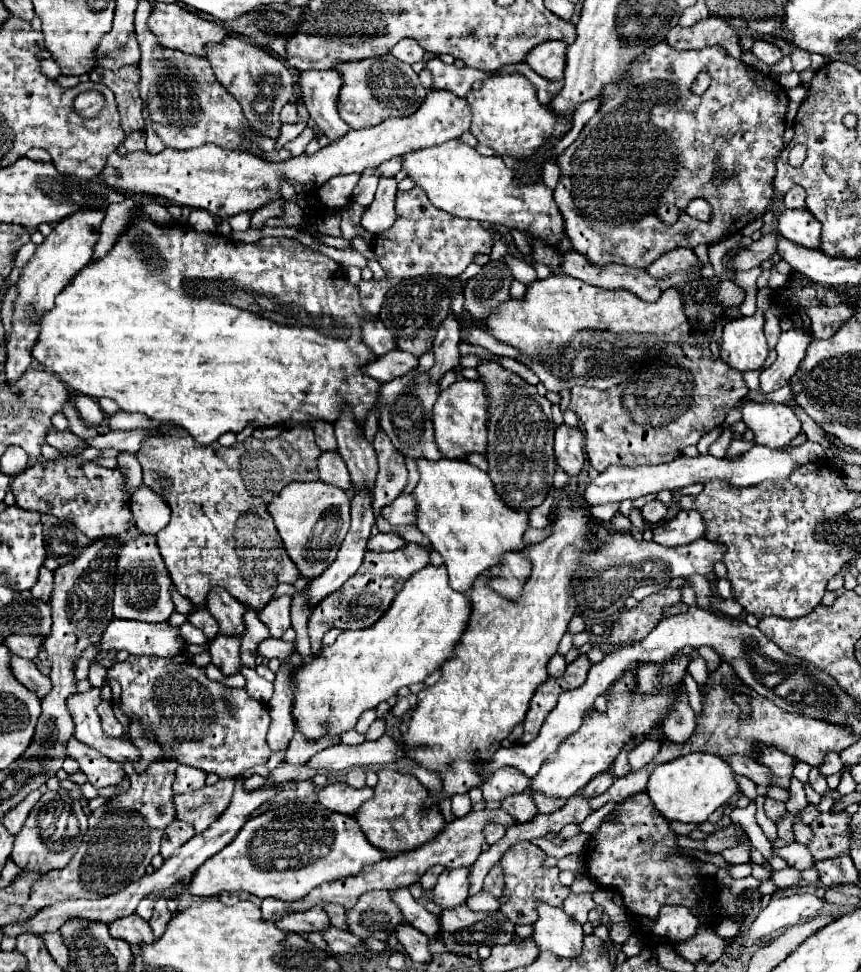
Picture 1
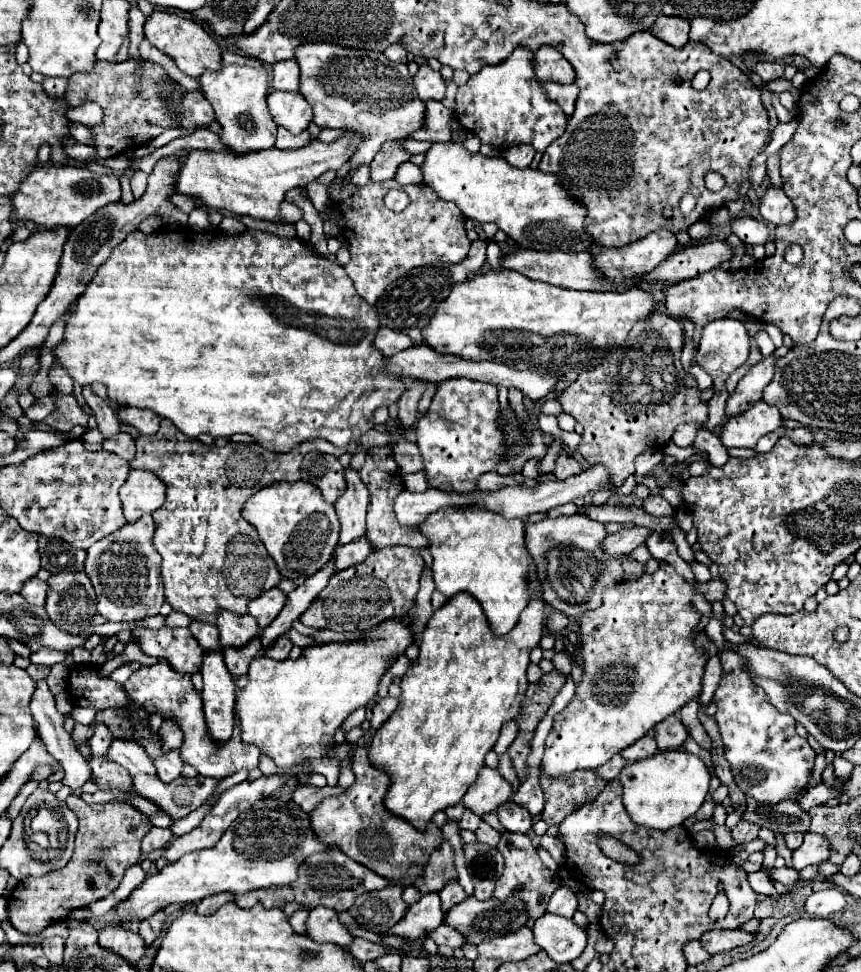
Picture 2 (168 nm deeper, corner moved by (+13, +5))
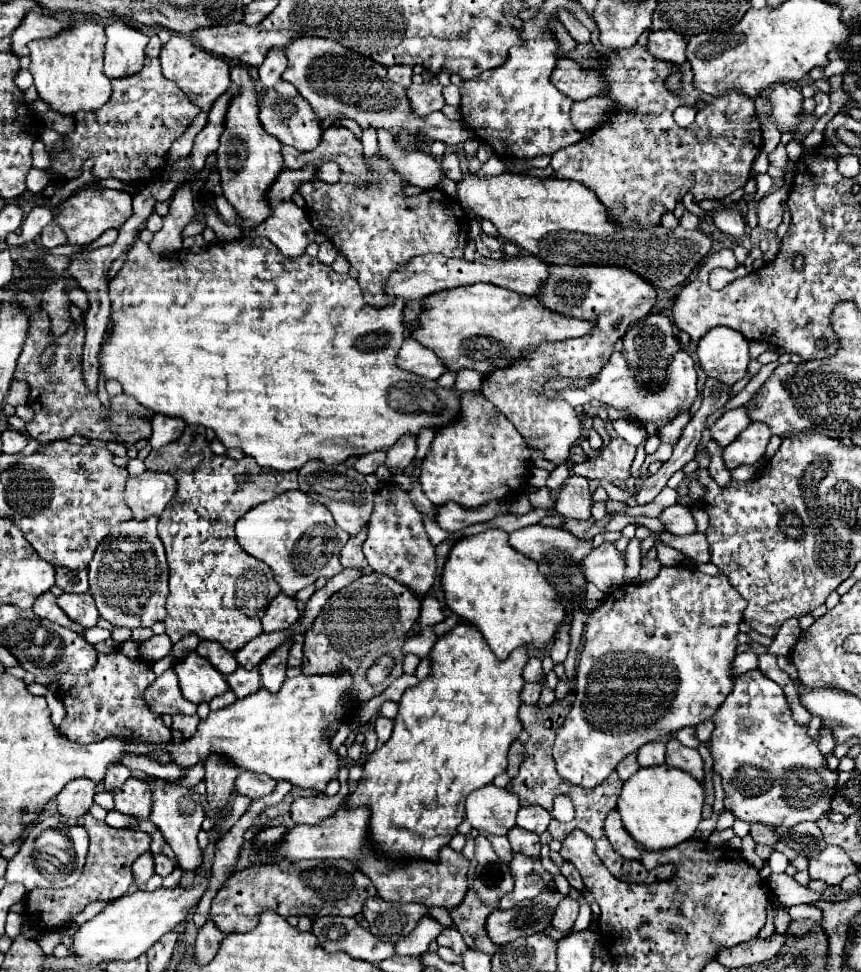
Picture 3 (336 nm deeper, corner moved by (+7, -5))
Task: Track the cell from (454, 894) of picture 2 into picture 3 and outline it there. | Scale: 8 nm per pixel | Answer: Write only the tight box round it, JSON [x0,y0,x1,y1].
[436,925,466,955]

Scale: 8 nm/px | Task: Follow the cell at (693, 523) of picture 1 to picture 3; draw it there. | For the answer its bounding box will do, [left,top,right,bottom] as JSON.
[584,543,626,593]

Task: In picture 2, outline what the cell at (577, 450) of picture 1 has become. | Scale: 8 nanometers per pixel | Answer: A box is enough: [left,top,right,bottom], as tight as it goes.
[554,455,582,479]

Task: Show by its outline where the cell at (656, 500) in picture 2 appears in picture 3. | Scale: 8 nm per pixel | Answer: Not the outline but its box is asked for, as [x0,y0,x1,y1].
[658,503,696,535]

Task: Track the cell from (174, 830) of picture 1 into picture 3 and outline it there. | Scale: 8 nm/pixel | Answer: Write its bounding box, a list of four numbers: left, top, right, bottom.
[132,851,154,883]

